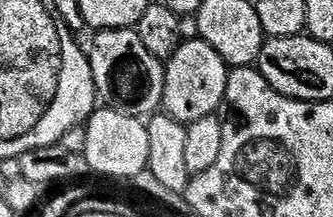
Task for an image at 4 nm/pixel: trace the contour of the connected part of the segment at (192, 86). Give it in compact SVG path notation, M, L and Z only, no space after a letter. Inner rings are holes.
M201 39L185 40L165 62L166 67L166 90L160 99L161 104L166 104L165 112L179 123L191 123L201 117L206 117L206 109L212 110L213 114L223 108L226 100L227 78L222 73L228 69L222 56L211 45Z

